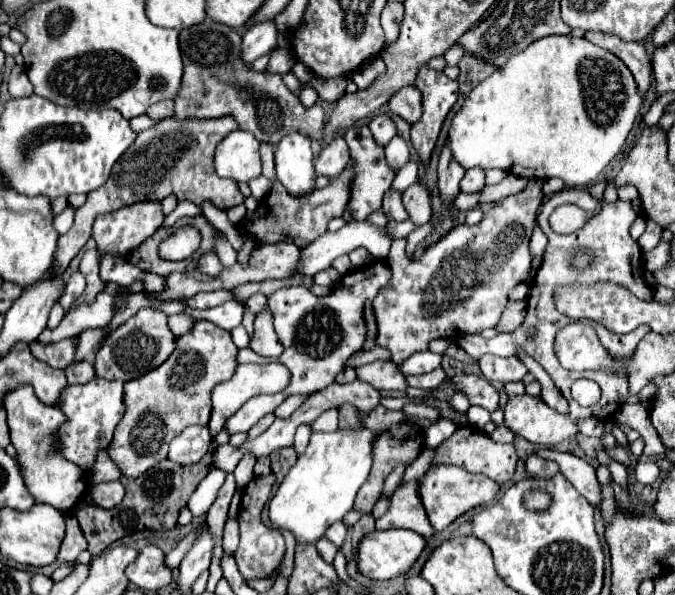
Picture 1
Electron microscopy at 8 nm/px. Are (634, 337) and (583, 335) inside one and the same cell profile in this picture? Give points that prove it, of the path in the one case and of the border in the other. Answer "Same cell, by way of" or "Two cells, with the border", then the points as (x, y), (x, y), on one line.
Two cells, with the border (582, 322), (594, 328), (600, 342), (607, 350), (607, 355), (615, 361)

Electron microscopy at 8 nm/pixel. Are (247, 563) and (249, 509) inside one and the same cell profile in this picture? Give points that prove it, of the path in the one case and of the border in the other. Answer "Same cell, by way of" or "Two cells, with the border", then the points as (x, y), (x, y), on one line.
Same cell, by way of (251, 535)

